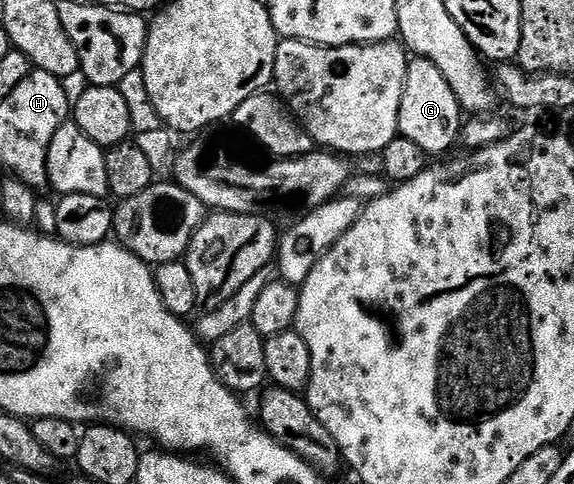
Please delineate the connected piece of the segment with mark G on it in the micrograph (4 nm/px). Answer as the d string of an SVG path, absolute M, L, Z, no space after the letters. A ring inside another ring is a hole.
M413 56L408 63L402 91L399 136L405 137L409 146L436 155L446 152L455 141L459 142L461 130L462 110L454 91L450 91L450 83L446 83L446 75L442 75L442 71L426 58Z

